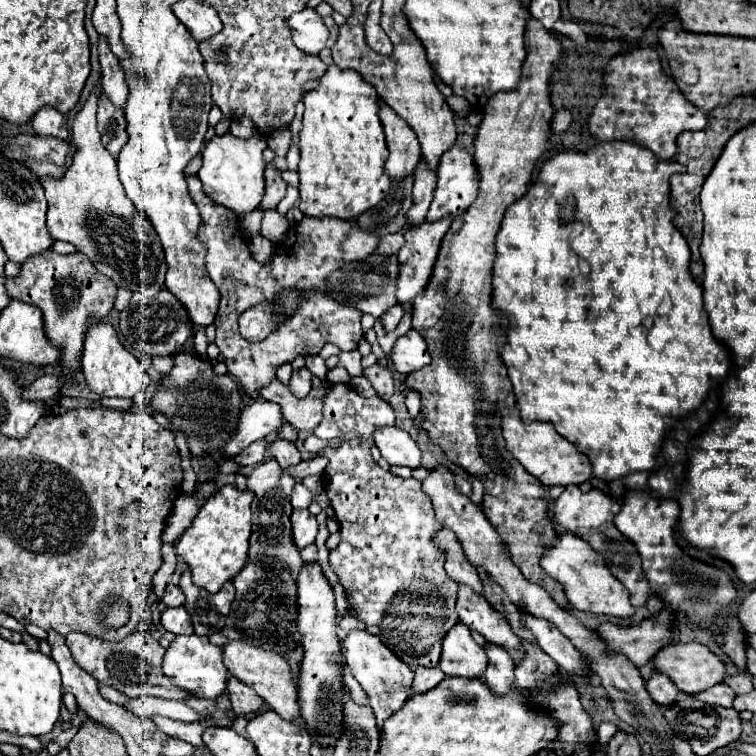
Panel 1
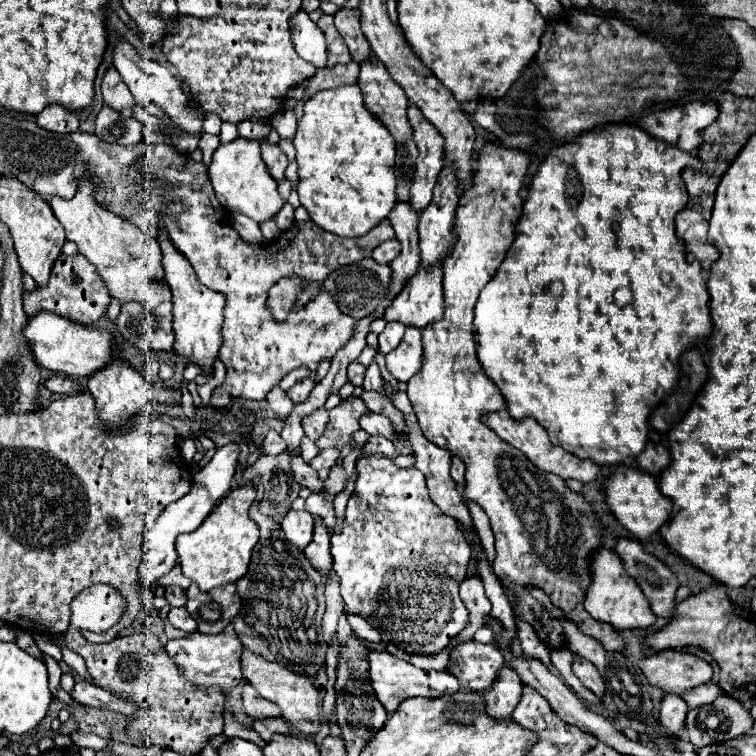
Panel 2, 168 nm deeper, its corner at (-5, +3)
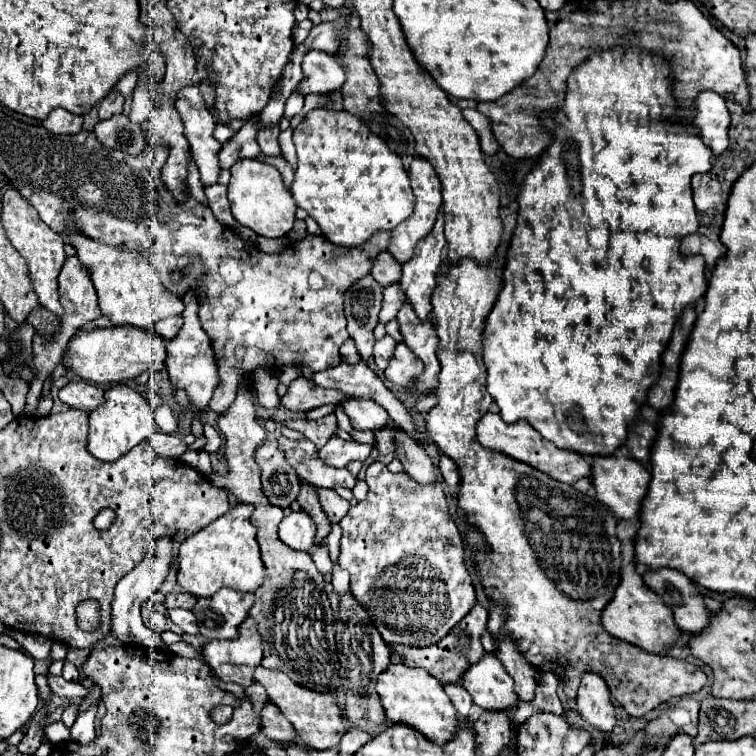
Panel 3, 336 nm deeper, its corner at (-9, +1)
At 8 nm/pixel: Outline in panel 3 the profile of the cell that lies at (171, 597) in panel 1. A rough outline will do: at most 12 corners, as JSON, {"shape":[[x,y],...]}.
{"shape":[[168,594],[164,604],[170,608],[192,610],[192,594]]}

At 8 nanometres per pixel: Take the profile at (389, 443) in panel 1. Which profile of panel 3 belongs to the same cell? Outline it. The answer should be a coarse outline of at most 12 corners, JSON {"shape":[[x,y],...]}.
{"shape":[[344,396],[352,428],[374,432],[388,424],[372,400]]}

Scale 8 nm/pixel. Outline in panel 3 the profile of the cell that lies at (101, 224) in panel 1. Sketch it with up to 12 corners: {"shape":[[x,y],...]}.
{"shape":[[68,230],[114,326],[182,314],[138,252]]}

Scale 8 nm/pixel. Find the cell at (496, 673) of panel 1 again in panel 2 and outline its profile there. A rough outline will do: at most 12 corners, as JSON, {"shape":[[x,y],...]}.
{"shape":[[508,664],[484,692],[486,712],[510,718],[522,680]]}

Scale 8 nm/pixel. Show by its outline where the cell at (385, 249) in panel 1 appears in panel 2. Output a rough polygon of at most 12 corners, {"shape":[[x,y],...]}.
{"shape":[[396,238],[382,242],[372,258],[390,264],[400,254],[402,244]]}

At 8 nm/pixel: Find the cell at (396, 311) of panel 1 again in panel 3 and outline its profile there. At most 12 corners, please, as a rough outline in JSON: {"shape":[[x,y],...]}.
{"shape":[[384,336],[374,344],[374,362],[380,372],[386,370],[396,342]]}

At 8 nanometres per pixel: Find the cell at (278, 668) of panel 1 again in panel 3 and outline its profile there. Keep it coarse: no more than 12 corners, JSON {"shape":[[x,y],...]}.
{"shape":[[256,668],[254,680],[308,748],[346,734],[334,694],[306,690]]}

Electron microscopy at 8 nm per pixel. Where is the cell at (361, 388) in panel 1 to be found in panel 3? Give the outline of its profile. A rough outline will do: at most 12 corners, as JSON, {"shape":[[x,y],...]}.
{"shape":[[300,376],[282,396],[282,406],[308,412],[337,405],[338,390],[320,388]]}

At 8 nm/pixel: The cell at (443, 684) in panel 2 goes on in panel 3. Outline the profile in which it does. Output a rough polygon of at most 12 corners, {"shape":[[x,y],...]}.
{"shape":[[448,684],[444,690],[462,718],[468,716],[472,696],[462,684]]}

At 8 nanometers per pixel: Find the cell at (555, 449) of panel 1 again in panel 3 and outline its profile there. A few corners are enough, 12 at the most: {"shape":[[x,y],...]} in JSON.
{"shape":[[488,412],[478,442],[550,478],[590,476],[584,456],[556,448],[528,422]]}

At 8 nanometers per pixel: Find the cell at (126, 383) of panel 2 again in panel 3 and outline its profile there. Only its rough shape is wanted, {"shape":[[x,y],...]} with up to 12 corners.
{"shape":[[114,386],[90,412],[88,452],[114,462],[156,432],[146,398]]}

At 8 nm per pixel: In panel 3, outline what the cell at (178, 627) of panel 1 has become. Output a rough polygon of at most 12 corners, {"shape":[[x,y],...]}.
{"shape":[[170,610],[170,620],[186,634],[198,634],[190,610]]}

